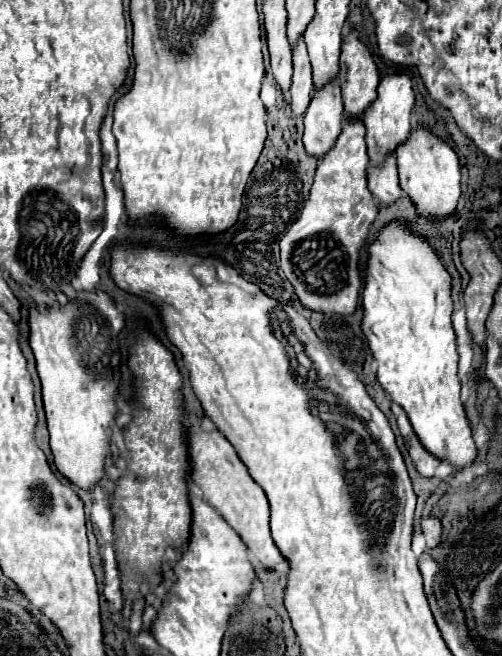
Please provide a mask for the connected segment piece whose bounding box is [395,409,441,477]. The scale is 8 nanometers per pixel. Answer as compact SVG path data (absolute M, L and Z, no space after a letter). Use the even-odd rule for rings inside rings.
M399 409L399 411L395 411L395 415L397 415L399 431L401 431L403 439L405 439L407 451L409 451L409 455L411 455L417 471L419 471L423 477L433 477L433 473L435 473L435 469L439 467L441 461L421 445L419 437L415 435L415 431L413 431L413 427L411 427L411 423L409 423L407 413L405 413L403 409Z

